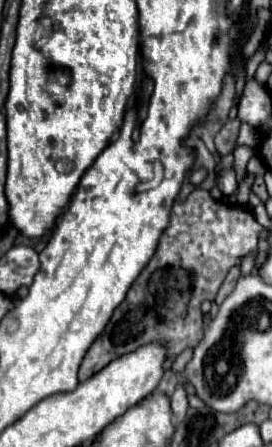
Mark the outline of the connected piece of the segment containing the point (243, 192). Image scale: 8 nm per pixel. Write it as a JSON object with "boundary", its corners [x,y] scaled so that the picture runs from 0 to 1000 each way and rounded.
{"boundary":[[[908,387],[893,405],[879,409],[879,423],[871,423],[871,432],[864,436],[864,445],[871,445],[871,454],[879,454],[879,459],[893,459],[912,452],[915,425],[930,418],[930,405],[938,405],[938,391],[930,391],[930,387]]]}

